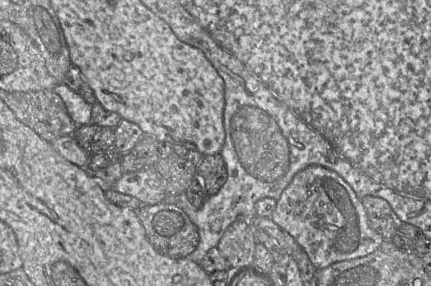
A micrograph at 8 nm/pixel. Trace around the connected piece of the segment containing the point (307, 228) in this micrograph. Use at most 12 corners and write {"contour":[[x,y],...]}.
{"contour":[[311,165],[271,220],[317,270],[384,238],[352,187]]}

